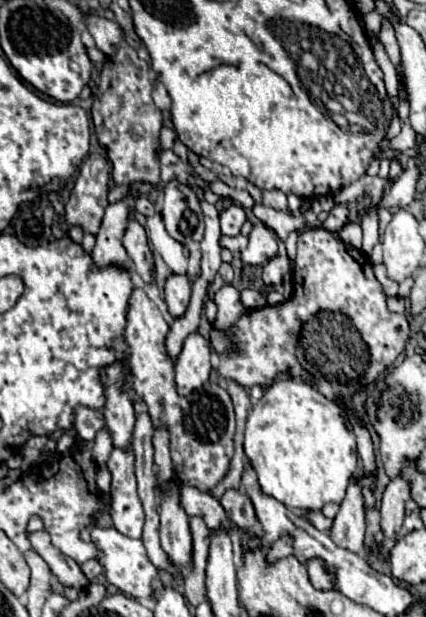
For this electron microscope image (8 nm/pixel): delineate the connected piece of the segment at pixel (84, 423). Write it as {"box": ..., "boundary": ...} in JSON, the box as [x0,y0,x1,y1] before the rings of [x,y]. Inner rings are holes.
{"box":[75,408,105,440],"boundary":[[[77,408],[75,410],[75,428],[79,432],[81,440],[93,440],[99,430],[105,428],[105,418],[99,410],[99,414],[91,408]]]}

